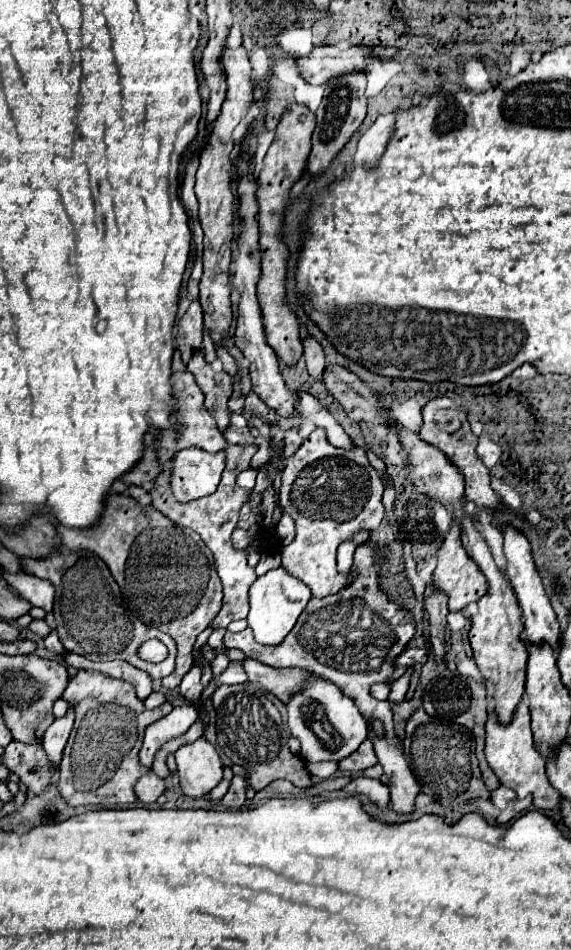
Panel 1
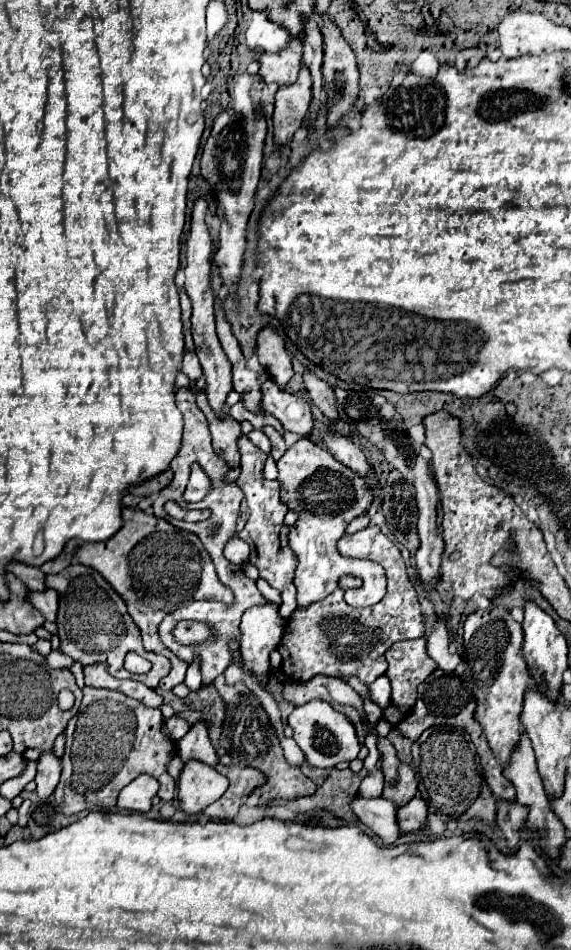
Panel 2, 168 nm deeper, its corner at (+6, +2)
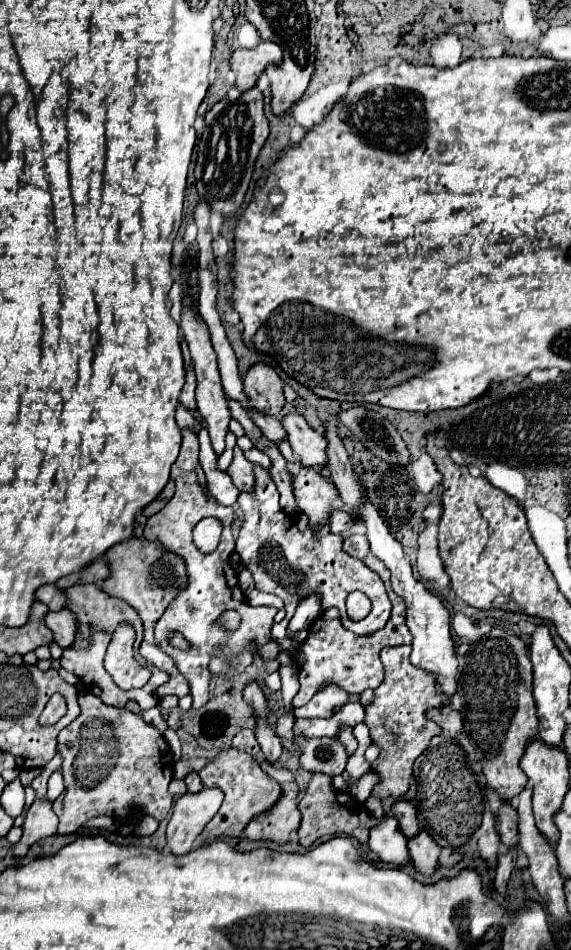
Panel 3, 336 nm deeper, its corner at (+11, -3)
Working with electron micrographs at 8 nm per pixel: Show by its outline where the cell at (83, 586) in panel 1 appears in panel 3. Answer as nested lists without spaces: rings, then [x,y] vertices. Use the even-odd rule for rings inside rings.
[[[96,584],[70,586],[70,588],[64,590],[64,596],[66,596],[66,608],[70,608],[76,614],[76,638],[74,638],[74,644],[70,648],[64,648],[62,658],[60,658],[60,666],[66,668],[68,672],[76,674],[80,678],[80,682],[88,690],[92,690],[96,696],[100,696],[110,706],[122,708],[128,700],[136,700],[140,704],[140,708],[156,706],[158,704],[156,688],[168,680],[168,674],[164,674],[160,668],[148,666],[152,676],[150,676],[148,684],[144,688],[138,688],[138,690],[122,690],[122,688],[118,688],[116,682],[112,680],[112,676],[104,668],[104,652],[106,652],[118,624],[128,622],[134,628],[136,638],[142,636],[142,622],[140,622],[138,614],[132,610],[132,606],[128,606],[124,600],[108,596]]]

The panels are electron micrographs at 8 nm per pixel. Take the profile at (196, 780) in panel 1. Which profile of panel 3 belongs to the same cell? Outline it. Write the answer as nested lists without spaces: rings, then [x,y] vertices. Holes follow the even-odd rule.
[[[202,788],[200,792],[186,792],[174,802],[172,818],[168,822],[168,850],[176,856],[188,854],[196,836],[206,822],[222,806],[224,792],[220,788]]]

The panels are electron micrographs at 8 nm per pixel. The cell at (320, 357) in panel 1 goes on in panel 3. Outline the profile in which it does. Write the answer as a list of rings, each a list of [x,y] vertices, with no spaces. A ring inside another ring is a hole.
[[[330,414],[324,420],[324,438],[328,440],[326,456],[328,456],[330,478],[336,484],[336,488],[340,490],[344,510],[356,512],[356,504],[360,504],[360,488],[356,484],[348,452],[342,444],[342,438],[338,436],[338,418],[336,418],[336,414]]]

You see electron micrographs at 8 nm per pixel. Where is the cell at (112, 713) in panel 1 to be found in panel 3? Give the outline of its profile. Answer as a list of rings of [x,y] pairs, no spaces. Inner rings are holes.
[[[80,692],[78,704],[82,708],[80,716],[58,734],[66,786],[52,806],[60,820],[58,832],[70,834],[96,816],[129,821],[139,806],[158,822],[166,818],[174,804],[174,796],[168,792],[174,762],[160,730],[124,708],[104,704],[92,692]]]

